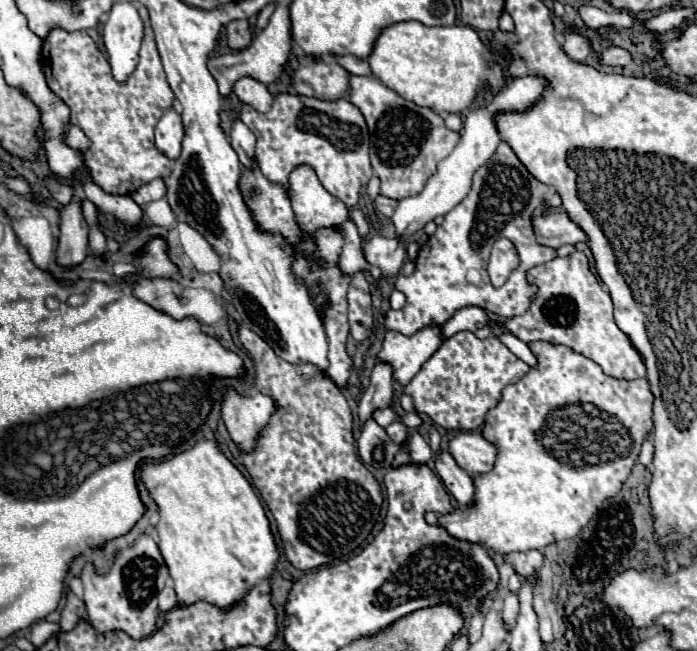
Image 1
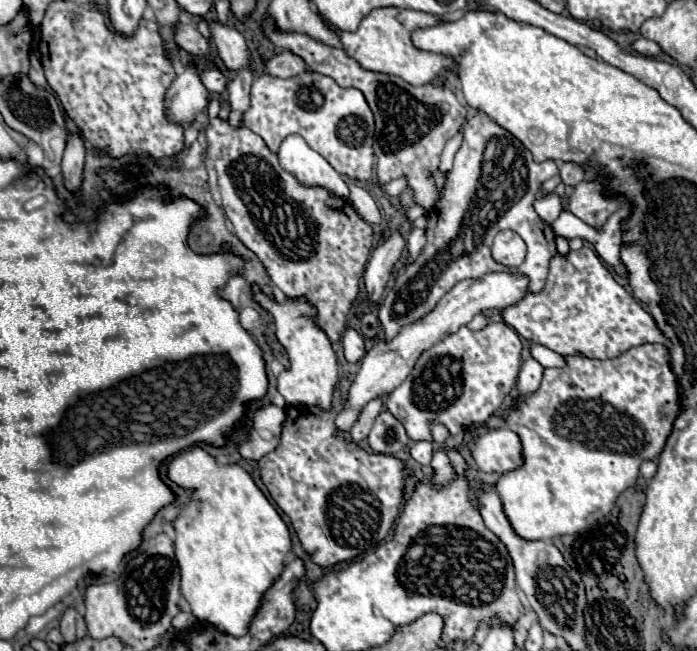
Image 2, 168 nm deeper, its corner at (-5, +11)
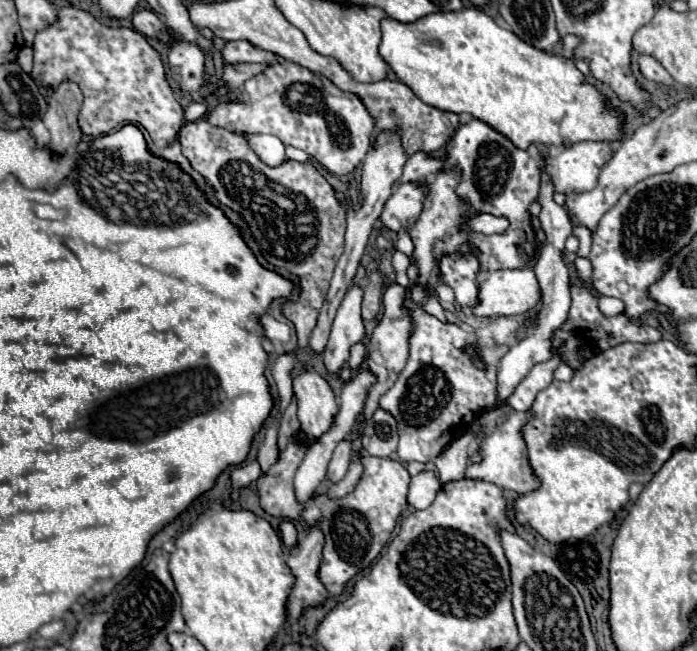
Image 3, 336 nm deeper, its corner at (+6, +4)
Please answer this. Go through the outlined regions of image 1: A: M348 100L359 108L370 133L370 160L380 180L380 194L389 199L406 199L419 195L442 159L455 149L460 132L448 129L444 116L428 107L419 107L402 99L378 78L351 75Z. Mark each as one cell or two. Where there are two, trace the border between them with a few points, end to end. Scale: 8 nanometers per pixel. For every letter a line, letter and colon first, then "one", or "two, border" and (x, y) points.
A: one

